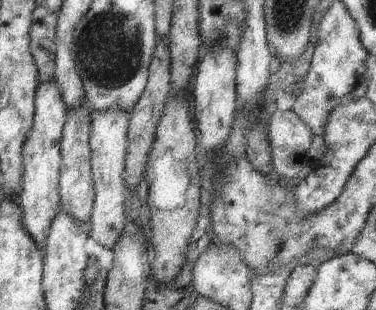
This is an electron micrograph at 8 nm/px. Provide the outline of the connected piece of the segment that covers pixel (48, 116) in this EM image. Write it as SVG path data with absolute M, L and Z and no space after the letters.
M41 83L36 92L36 119L24 146L24 182L19 204L24 212L24 227L41 248L46 246L53 221L60 214L60 174L64 166L62 140L69 110L58 84Z

